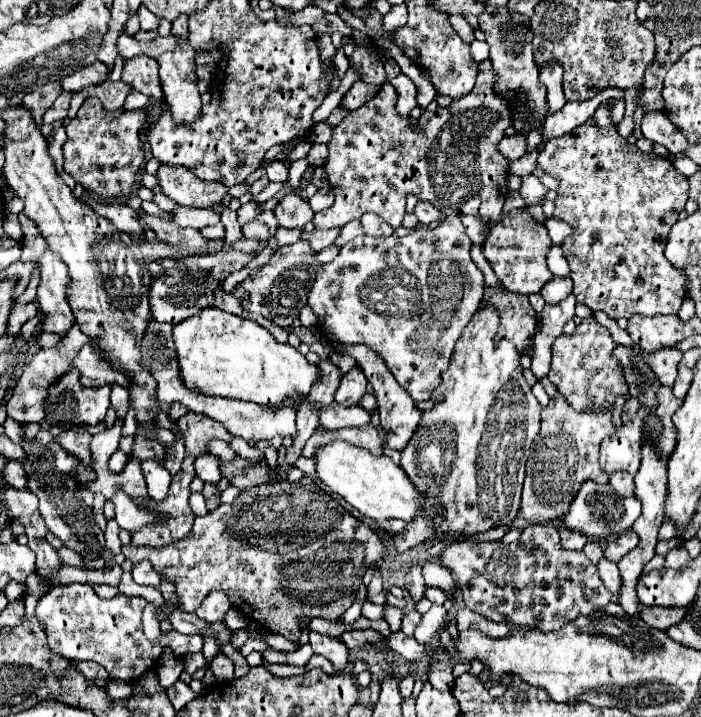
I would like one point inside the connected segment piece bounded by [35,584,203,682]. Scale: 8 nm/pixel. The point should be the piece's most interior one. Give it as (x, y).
(79, 625)

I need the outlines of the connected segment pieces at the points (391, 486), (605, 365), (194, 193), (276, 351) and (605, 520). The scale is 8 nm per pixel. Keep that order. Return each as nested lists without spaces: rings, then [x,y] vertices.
[[[329,442],[317,450],[317,474],[319,478],[341,498],[345,498],[353,508],[371,520],[399,518],[411,522],[421,512],[423,500],[415,484],[409,480],[405,470],[393,464],[387,456],[373,456],[365,448],[351,446],[347,442]]]
[[[593,316],[585,318],[573,334],[561,334],[553,344],[553,362],[549,380],[569,400],[575,410],[597,410],[615,404],[617,394],[627,394],[621,366],[611,358],[615,342],[607,328],[599,326]]]
[[[163,164],[157,172],[157,178],[163,194],[181,206],[211,208],[215,202],[221,202],[223,196],[227,196],[227,188],[223,184],[197,180],[197,176],[193,176],[193,172],[187,168]]]
[[[203,308],[197,316],[175,324],[173,338],[185,386],[211,396],[255,402],[259,406],[279,406],[283,400],[297,402],[305,398],[321,378],[319,366],[309,364],[297,348],[277,342],[257,322],[219,308]]]
[[[587,480],[573,498],[569,512],[565,512],[559,520],[565,524],[565,528],[577,530],[585,534],[589,540],[601,540],[609,536],[621,536],[623,532],[627,532],[639,518],[639,514],[641,514],[641,504],[635,498],[621,498],[613,490],[609,490],[609,486],[599,486],[597,482]]]

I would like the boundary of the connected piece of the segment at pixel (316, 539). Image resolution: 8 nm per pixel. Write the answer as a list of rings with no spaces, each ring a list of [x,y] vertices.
[[[305,476],[299,482],[279,482],[267,484],[265,488],[249,488],[249,492],[243,490],[233,504],[221,504],[217,510],[195,518],[189,536],[183,540],[161,548],[127,544],[123,546],[123,554],[131,562],[149,560],[153,570],[177,588],[177,598],[181,600],[179,608],[183,612],[195,612],[207,592],[223,590],[231,604],[253,624],[299,642],[301,618],[319,616],[335,622],[355,602],[367,568],[385,558],[385,542],[373,528],[341,508],[315,480]]]

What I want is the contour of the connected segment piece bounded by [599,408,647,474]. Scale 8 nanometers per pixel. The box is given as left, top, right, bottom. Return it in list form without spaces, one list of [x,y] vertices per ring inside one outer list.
[[[641,408],[629,424],[623,424],[619,432],[615,432],[611,438],[605,438],[601,442],[599,462],[607,474],[613,474],[617,470],[637,474],[639,462],[641,462],[639,448],[641,448],[641,438],[643,438],[641,426],[643,426],[645,414],[647,410]]]

